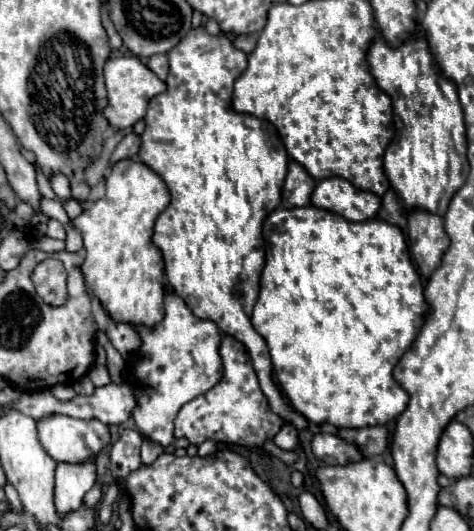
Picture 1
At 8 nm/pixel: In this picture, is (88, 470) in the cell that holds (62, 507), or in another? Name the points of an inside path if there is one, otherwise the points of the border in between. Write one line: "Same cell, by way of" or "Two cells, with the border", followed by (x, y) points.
Same cell, by way of (71, 491)

